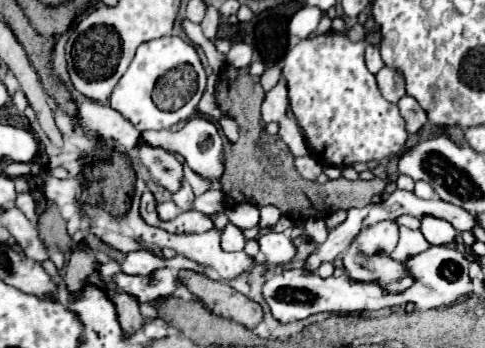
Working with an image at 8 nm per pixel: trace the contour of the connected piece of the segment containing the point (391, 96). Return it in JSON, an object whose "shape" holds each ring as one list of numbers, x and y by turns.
{"shape":[[383,67,383,69,375,75,375,79,377,79,377,85,379,85,381,95,383,95,387,101,397,103,397,101,405,95,405,81,403,81,403,77,401,77,397,71,393,71,393,69,389,69,389,67]]}

